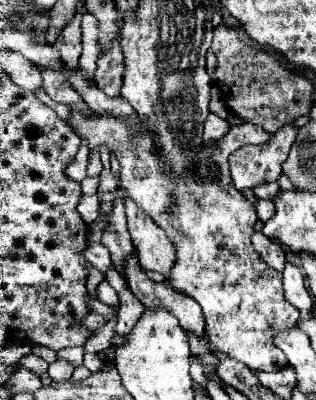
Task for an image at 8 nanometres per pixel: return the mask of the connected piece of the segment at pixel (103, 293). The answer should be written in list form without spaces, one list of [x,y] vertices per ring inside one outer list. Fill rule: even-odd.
[[[103,280],[97,287],[98,299],[110,306],[120,307],[120,300],[116,291],[110,286],[108,281]]]

